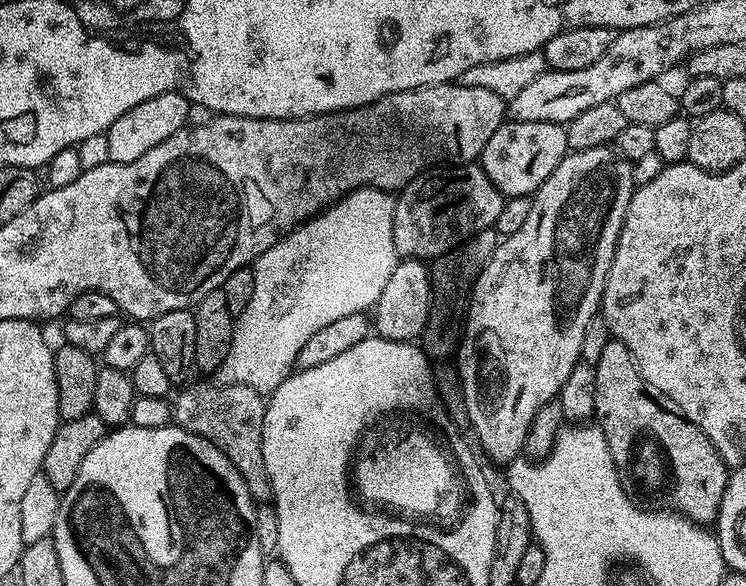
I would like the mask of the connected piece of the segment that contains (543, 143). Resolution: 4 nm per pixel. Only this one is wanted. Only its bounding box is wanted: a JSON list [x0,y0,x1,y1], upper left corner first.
[478,119,569,197]

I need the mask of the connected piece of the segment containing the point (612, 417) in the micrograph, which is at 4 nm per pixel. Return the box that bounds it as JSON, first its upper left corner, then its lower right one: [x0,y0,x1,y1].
[594,339,730,526]

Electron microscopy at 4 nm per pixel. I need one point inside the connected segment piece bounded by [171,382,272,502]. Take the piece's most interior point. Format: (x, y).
(230, 416)

